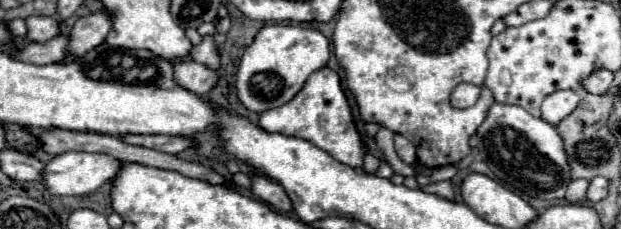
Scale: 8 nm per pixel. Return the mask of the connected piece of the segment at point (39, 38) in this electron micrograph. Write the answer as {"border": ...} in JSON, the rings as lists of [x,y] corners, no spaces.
{"border":[[[29,16],[25,18],[27,22],[27,36],[33,40],[33,42],[45,42],[45,40],[51,40],[55,36],[59,36],[59,22],[57,18],[47,18],[47,16]]]}

